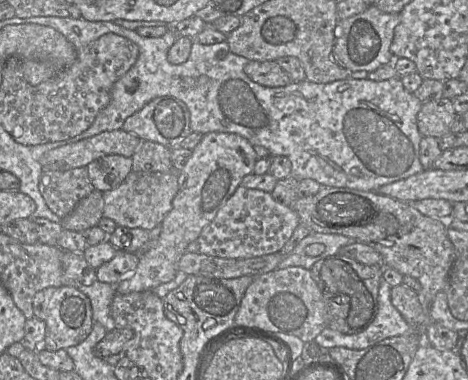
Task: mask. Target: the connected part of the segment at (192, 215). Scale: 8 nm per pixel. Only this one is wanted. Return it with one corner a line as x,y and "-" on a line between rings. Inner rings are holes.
210,132
207,134
204,134
201,141
196,145
196,147
192,150
191,156
188,159
185,166
182,168
181,171
177,172
178,176
178,191
173,198
172,201
172,208
171,210
166,214
164,217
161,225
161,233
157,239
156,242
150,242
150,232
149,232
149,241
148,245
144,248
144,250
139,254
139,263
136,267
136,269
128,275
126,278
122,279
115,285
116,292
120,294
128,294
131,292
139,292
139,291
146,291
146,290
153,290
155,287
157,287
160,284
167,283
174,279
178,272
178,261
181,258
181,256
186,252
187,246
198,239
202,229
207,226
216,216
217,212
220,210
220,208
226,203
226,201
231,197
231,195
235,192
237,187
241,185
241,181
244,176
253,173
253,168
255,165
255,162
257,161
257,156
255,154
253,145
244,137
235,134
235,133
225,133
225,132

